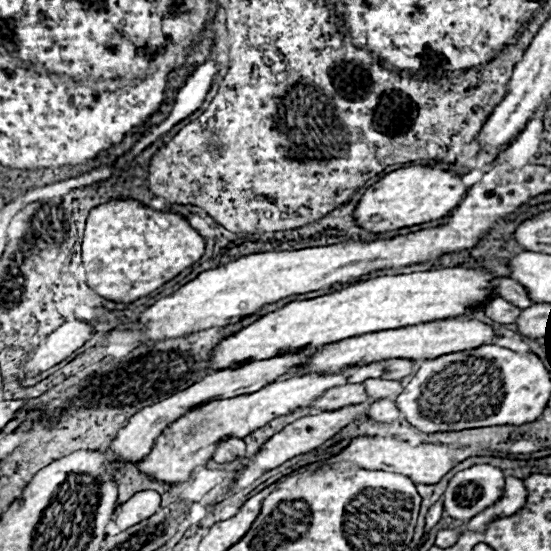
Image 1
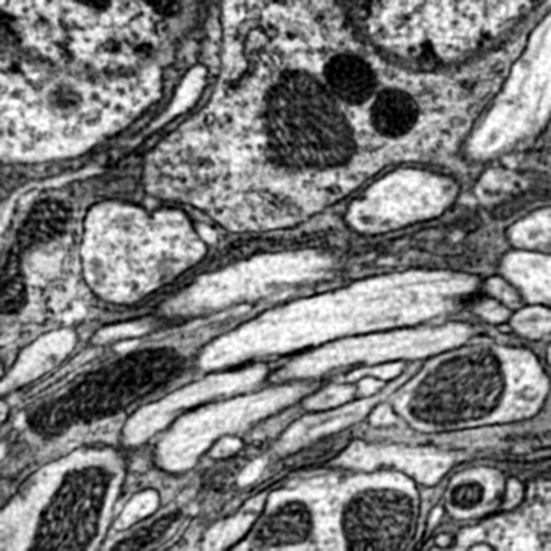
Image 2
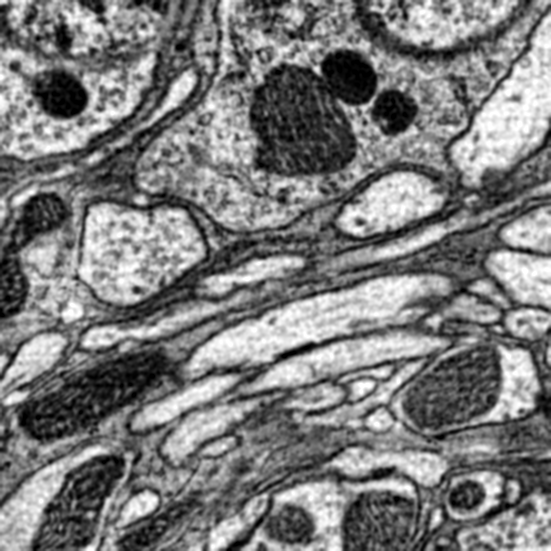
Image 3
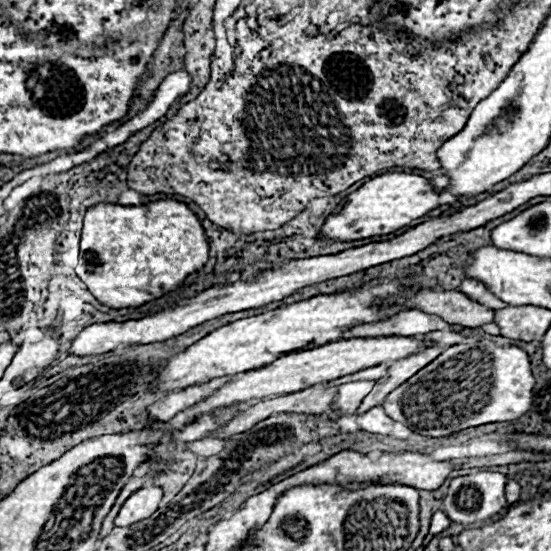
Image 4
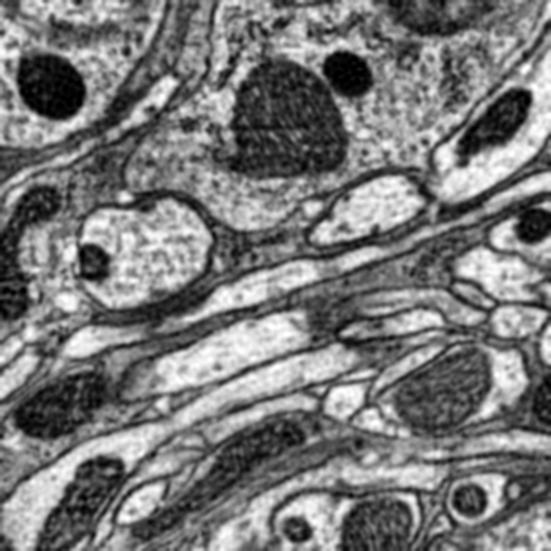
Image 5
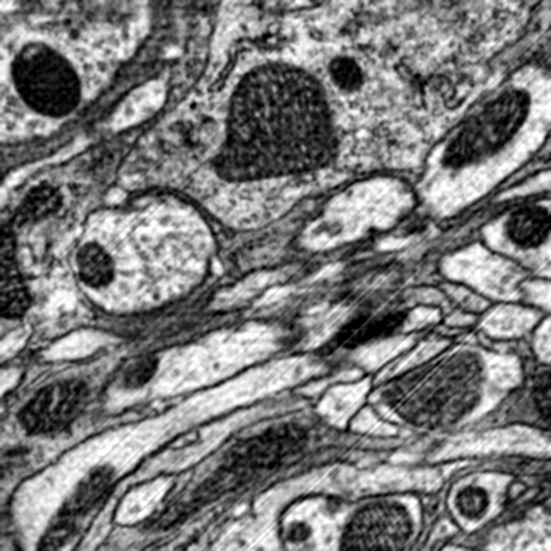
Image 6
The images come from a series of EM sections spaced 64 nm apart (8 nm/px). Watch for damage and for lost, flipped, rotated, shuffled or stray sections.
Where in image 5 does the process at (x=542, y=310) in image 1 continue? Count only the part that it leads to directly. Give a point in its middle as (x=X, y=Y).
(x=510, y=322)

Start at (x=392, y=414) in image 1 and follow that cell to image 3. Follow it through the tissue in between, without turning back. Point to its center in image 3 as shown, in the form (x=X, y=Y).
(x=381, y=419)

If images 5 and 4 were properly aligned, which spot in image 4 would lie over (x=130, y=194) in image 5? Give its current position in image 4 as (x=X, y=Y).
(x=130, y=194)

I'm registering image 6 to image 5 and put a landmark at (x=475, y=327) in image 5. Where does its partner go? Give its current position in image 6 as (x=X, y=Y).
(x=475, y=327)

